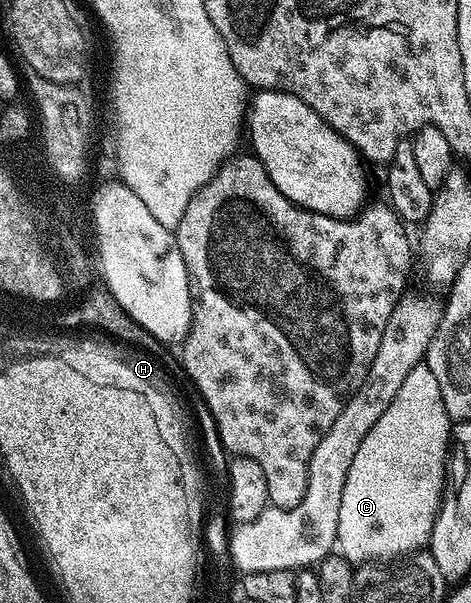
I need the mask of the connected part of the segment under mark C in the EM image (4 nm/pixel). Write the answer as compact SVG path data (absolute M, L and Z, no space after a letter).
M427 363L418 364L413 366L413 370L409 370L405 382L401 382L401 390L397 390L397 396L393 398L393 402L389 402L389 408L385 410L385 414L381 414L381 418L377 418L377 423L383 424L383 468L379 468L379 464L371 464L371 468L367 468L367 456L371 456L371 452L367 452L367 444L371 444L371 436L365 434L365 440L361 442L357 454L353 457L353 464L349 466L349 474L345 478L345 490L341 490L341 512L337 514L335 542L338 555L343 555L340 557L352 566L372 561L374 558L404 556L408 552L417 552L428 547L435 515L439 509L439 501L443 499L443 481L447 475L447 458L453 421L445 410L445 402L441 398L441 386L437 386L437 378L433 378L433 370L429 370Z

